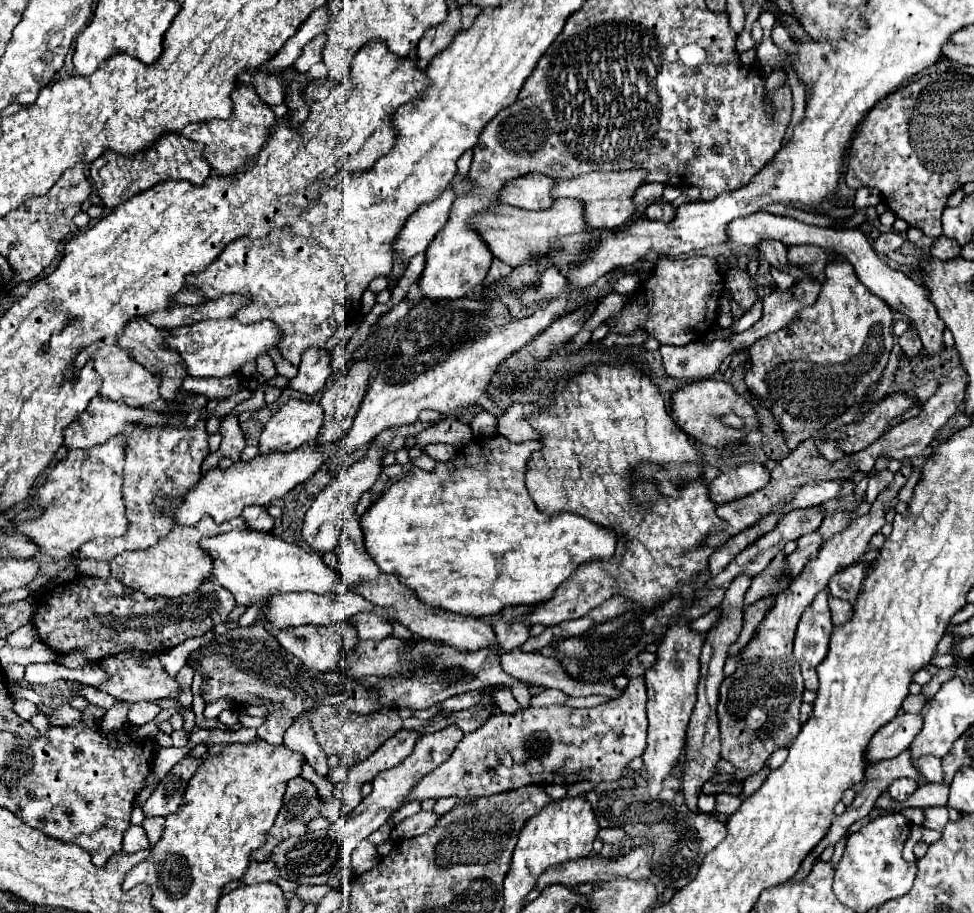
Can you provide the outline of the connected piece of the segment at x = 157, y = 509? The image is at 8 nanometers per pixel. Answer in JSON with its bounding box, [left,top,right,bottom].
[78,418,208,562]

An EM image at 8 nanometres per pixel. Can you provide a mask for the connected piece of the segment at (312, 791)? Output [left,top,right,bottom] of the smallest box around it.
[250,778,320,862]

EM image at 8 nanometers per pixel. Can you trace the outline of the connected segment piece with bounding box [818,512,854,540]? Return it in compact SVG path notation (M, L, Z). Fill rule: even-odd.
M836 512L836 514L828 516L828 518L824 518L818 532L824 536L824 540L830 540L836 532L842 532L850 524L852 518L854 518L854 514L850 516L850 512Z

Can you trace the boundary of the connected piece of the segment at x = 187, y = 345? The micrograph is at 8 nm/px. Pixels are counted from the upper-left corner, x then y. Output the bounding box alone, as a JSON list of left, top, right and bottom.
[164,318,280,378]

